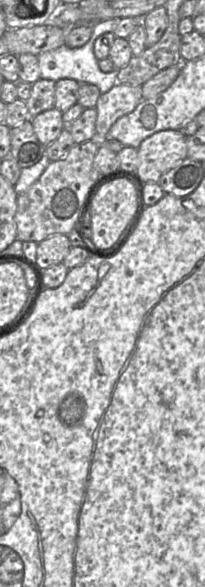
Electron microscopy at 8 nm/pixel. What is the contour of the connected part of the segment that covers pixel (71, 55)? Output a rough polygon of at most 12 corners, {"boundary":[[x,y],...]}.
{"boundary":[[121,18],[92,24],[78,48],[62,45],[38,55],[40,78],[73,79],[101,94],[117,83],[118,70],[100,70],[96,39]]}

